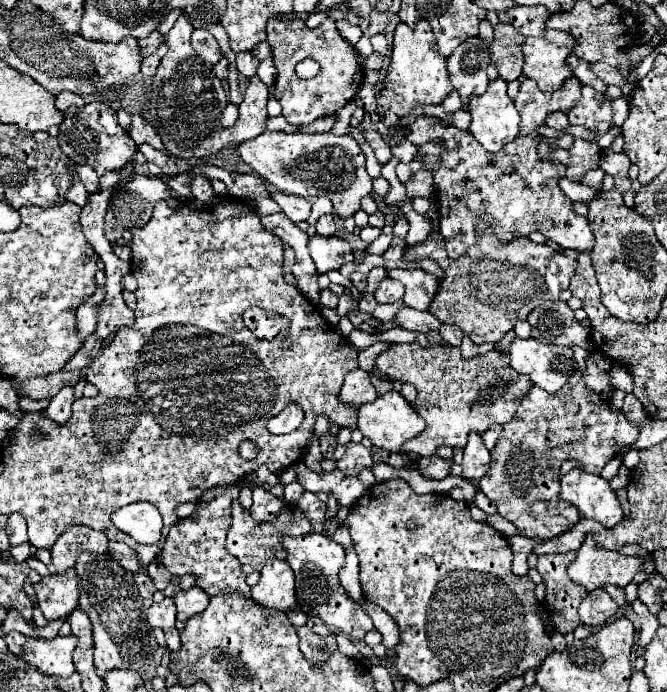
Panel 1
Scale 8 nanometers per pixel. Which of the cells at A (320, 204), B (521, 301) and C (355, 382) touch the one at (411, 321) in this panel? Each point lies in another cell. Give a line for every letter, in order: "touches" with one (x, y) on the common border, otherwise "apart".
A: apart
B: touches (434, 316)
C: apart

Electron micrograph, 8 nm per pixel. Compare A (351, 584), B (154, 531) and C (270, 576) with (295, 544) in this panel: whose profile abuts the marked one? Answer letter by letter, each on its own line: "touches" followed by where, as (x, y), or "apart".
A: touches (340, 582)
B: apart
C: touches (294, 581)

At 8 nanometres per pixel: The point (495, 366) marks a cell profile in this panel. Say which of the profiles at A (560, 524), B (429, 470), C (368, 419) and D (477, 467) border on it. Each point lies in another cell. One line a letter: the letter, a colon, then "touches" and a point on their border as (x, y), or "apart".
A: touches (518, 407)
B: touches (427, 456)
C: touches (420, 432)
D: touches (467, 437)

